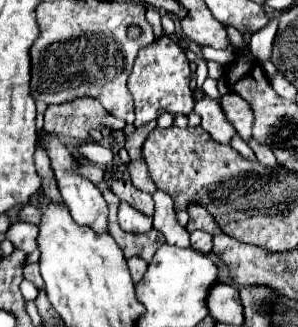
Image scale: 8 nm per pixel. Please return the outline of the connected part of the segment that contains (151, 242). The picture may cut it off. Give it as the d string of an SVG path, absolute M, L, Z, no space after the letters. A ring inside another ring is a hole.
M103 189L103 197L109 205L109 233L111 237L117 241L117 245L123 249L125 257L141 257L145 259L147 263L151 263L157 247L161 247L165 243L165 237L161 231L157 229L151 229L149 233L143 233L143 235L135 235L135 233L125 233L119 223L117 223L117 207L119 207L119 199L117 195L113 195L111 189Z

